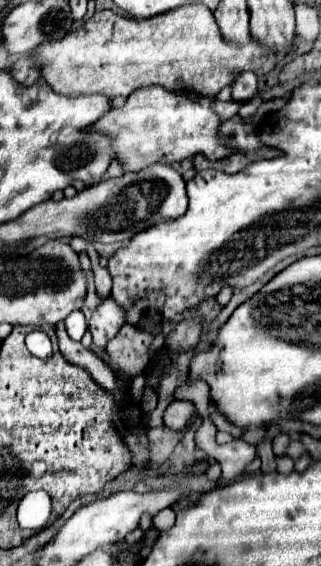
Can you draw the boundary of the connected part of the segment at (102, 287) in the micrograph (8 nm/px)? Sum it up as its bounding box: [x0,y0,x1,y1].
[87,242,112,300]

